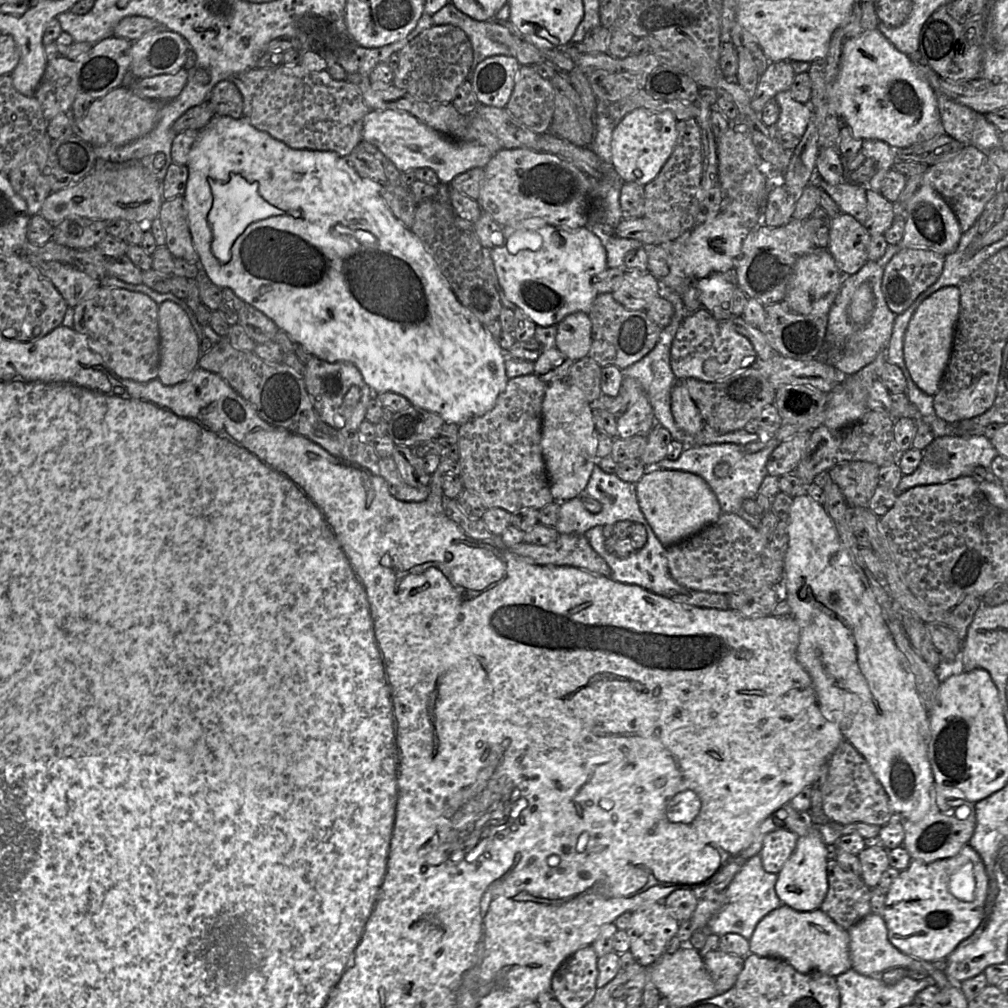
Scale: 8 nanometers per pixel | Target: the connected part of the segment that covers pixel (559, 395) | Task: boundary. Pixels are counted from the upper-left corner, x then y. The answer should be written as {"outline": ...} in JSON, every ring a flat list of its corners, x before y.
{"outline":[[566,379,548,383,542,403,541,450,555,502,583,495,596,465,595,424,584,394]]}

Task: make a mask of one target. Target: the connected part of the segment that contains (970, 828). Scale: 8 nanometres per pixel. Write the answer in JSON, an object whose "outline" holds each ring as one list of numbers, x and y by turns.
{"outline":[[936,786,930,789,929,795,930,809,921,820,911,821,901,817,904,828,903,846,912,859,925,862,955,856,964,845,968,844,976,826,975,804,966,799,958,799,964,803,954,808,950,807,946,803,947,799,937,795]]}

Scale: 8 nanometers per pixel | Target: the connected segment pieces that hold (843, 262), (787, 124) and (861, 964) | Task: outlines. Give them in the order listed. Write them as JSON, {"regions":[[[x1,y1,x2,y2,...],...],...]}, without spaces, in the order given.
{"regions":[[[841,213,832,218,828,251,844,276,856,274,868,262,871,234,853,216]],[[790,90,778,93,774,100,780,109,776,128,801,140,811,119,811,107,794,100]],[[870,913,866,915,853,927,848,929,849,933,849,954,851,960,851,969,866,976,880,976,882,972,895,968,902,967,906,970,920,970,931,974,934,979,934,985,943,989,947,985,948,977,943,971,935,969,931,962,924,961,912,956,908,956,896,947,894,947,889,939,885,921,878,914]]]}

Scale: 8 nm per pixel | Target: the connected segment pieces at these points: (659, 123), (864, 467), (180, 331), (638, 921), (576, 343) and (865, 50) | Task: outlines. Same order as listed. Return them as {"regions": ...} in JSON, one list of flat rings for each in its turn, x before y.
{"regions":[[[646,108,626,114,615,126,611,140,612,164,624,182,645,186,651,182,671,156,677,140,677,119,665,110,653,112]],[[847,461,828,471,850,507,868,507,869,501,879,486,880,467,866,461]],[[171,301,158,305,160,330,160,361,157,379,166,386,173,386,187,380,198,367,200,353,199,338,185,311]],[[662,902,633,911,626,932,630,938,629,951,636,962,648,967,659,959,665,953,671,939,677,936,679,925,680,923,667,911]],[[586,312,571,313,557,324,556,348,574,361,588,355,591,341,592,325]],[[878,28,844,43,840,71,829,93,829,103,831,109,852,129,853,136,863,141,877,139,890,146,909,147,943,133,935,91,921,76,910,57,897,50]]]}

